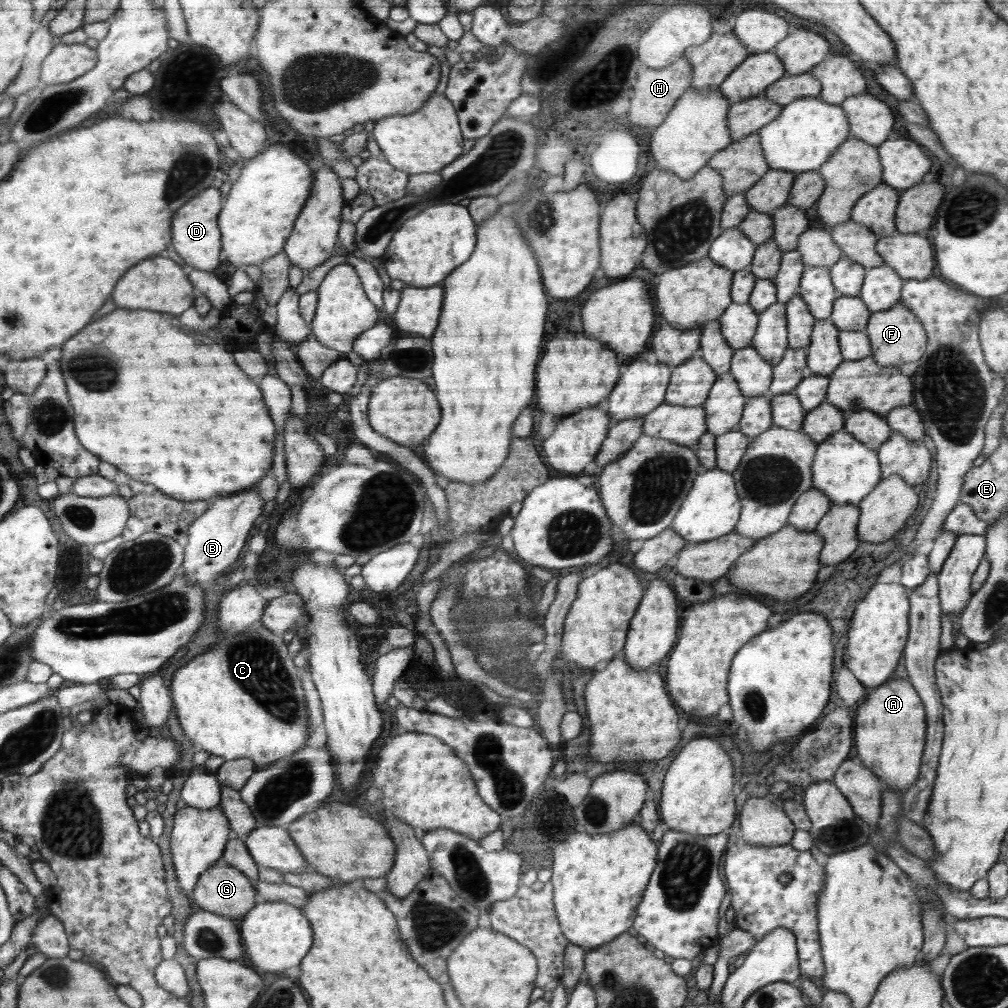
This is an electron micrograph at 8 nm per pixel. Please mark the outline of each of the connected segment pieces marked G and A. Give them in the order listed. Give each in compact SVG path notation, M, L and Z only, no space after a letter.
M221 861L213 864L197 880L197 886L190 896L190 901L194 908L241 920L248 911L256 906L254 894L256 894L256 890L249 877L241 869L234 868L233 865L228 865Z
M904 672L891 678L886 684L875 687L868 700L858 708L856 757L866 768L875 772L886 786L900 794L920 778L924 734L928 734L926 724L922 724L927 721L924 714L925 705Z

